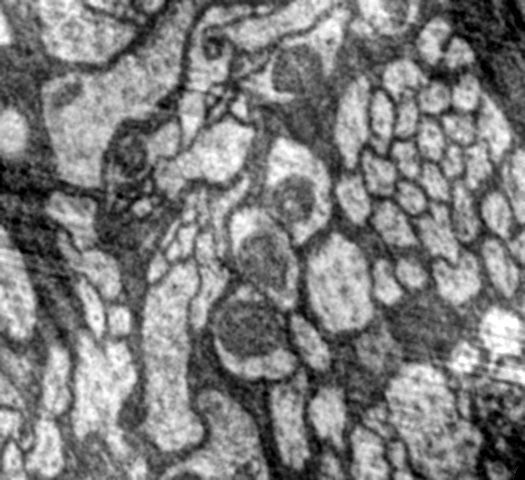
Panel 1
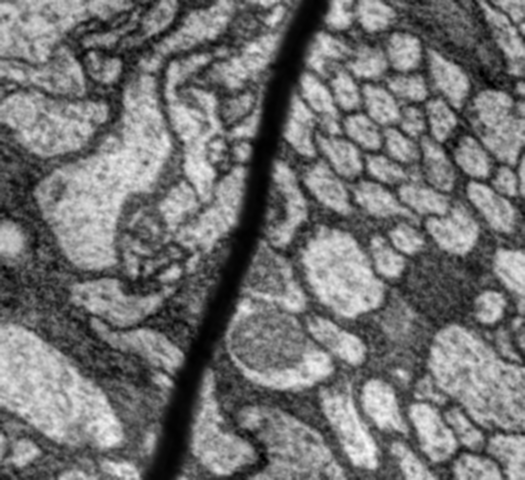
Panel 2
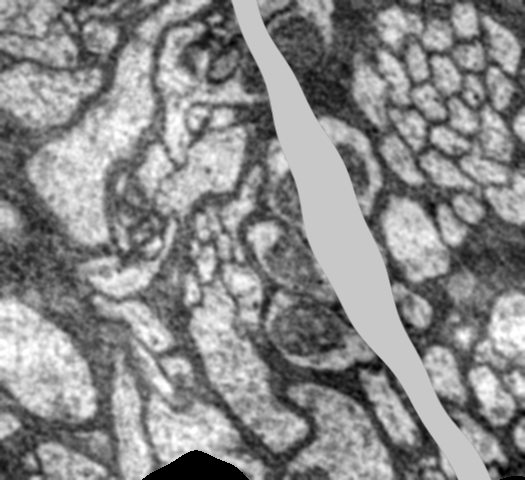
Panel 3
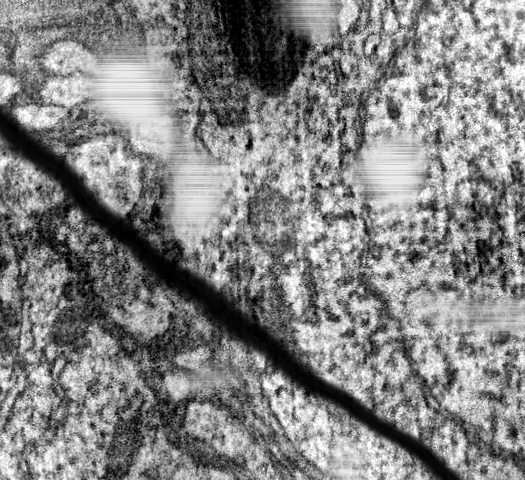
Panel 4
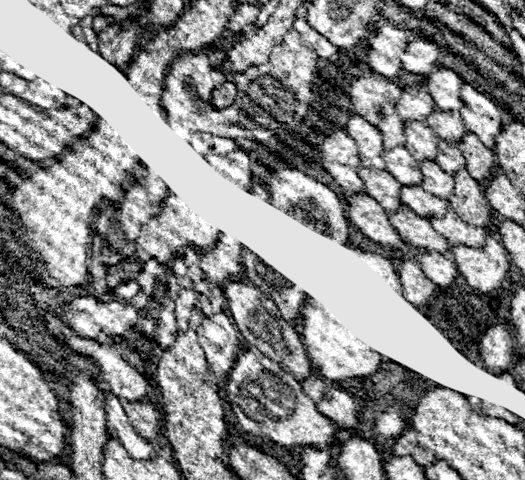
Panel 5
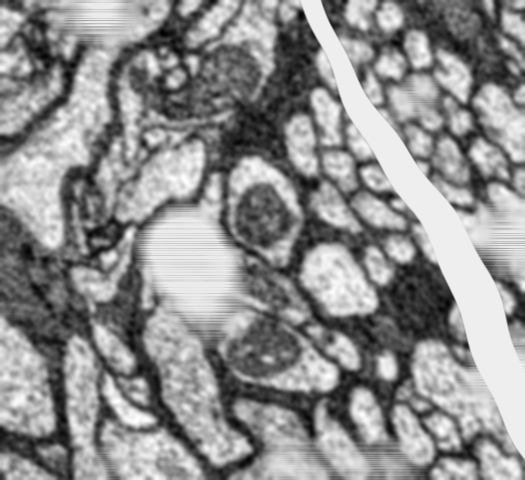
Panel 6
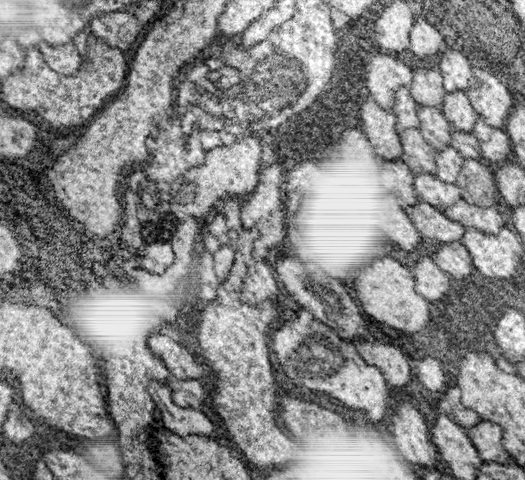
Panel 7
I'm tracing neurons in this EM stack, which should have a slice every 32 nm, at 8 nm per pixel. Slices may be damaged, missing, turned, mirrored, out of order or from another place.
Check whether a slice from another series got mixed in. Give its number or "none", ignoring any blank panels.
4

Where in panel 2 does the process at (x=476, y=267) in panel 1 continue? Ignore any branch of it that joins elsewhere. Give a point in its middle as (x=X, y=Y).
(x=457, y=235)

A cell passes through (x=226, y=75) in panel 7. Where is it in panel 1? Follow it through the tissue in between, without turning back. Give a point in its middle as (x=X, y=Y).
(x=246, y=65)

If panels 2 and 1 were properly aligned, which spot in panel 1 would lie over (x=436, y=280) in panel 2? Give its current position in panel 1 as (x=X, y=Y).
(x=423, y=321)

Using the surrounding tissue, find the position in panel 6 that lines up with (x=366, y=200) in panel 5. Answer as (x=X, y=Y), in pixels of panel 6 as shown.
(x=320, y=182)

